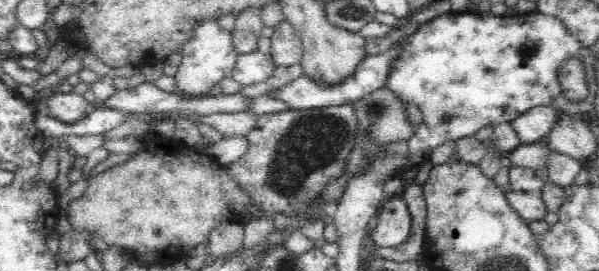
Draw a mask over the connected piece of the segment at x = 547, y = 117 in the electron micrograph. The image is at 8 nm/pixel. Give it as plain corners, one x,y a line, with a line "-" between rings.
535,106
527,109
523,115
509,121
517,132
519,143
529,144
544,141
551,127
559,119
559,112
551,106

